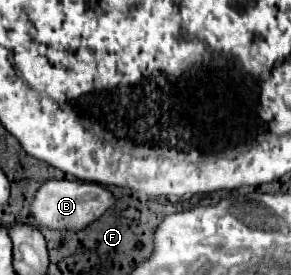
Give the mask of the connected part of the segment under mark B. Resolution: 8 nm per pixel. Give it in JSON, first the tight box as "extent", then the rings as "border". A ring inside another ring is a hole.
{"extent":[30,180,112,232],"border":[[[48,180],[34,194],[30,202],[30,216],[34,218],[34,224],[38,224],[38,228],[44,226],[60,232],[76,232],[98,220],[112,204],[112,194],[100,184],[82,180]]]}

